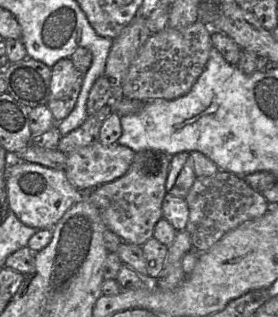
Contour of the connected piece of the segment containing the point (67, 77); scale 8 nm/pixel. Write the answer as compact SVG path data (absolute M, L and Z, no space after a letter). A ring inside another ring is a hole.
M70 58L59 60L52 68L50 94L47 107L56 123L65 119L74 109L84 73L78 70Z

